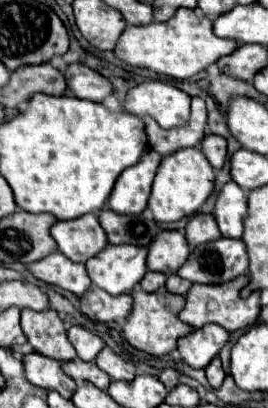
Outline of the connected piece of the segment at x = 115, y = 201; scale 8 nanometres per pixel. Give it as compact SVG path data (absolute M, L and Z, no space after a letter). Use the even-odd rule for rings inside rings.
M147 148L141 156L141 162L125 168L107 200L109 208L117 214L141 214L147 208L147 198L151 192L151 182L155 178L155 170L161 162L161 154L153 148Z

